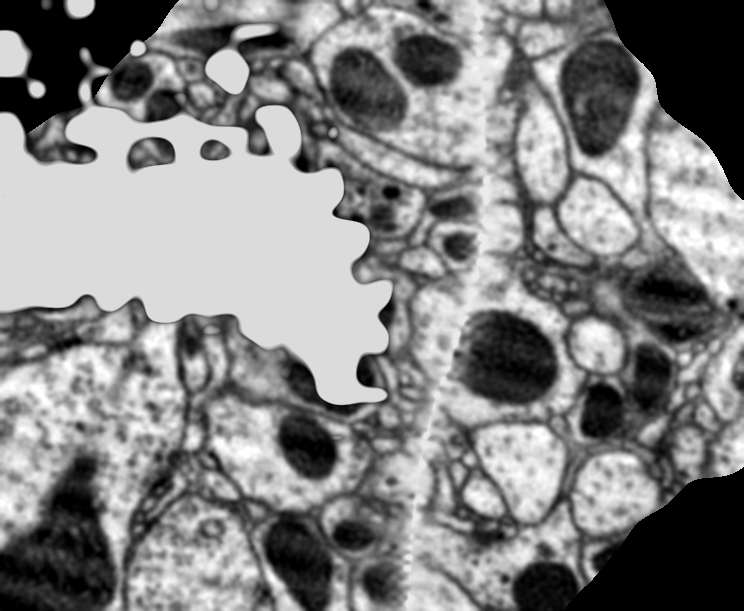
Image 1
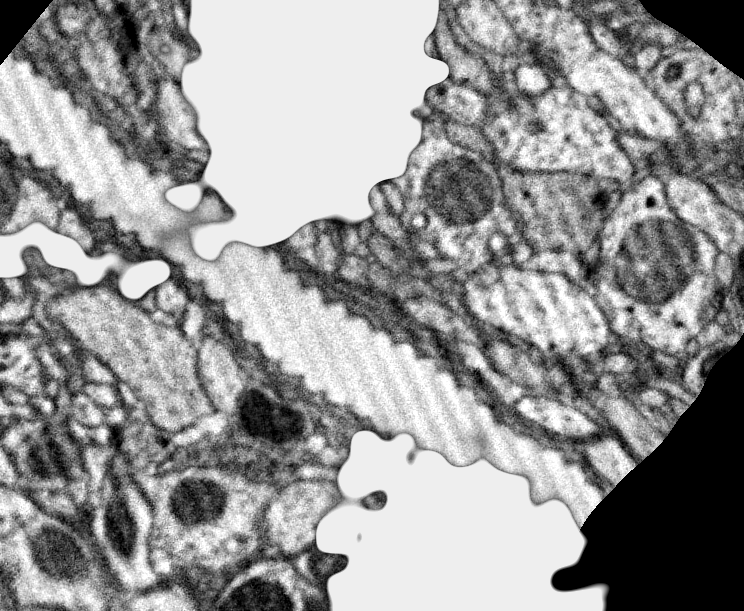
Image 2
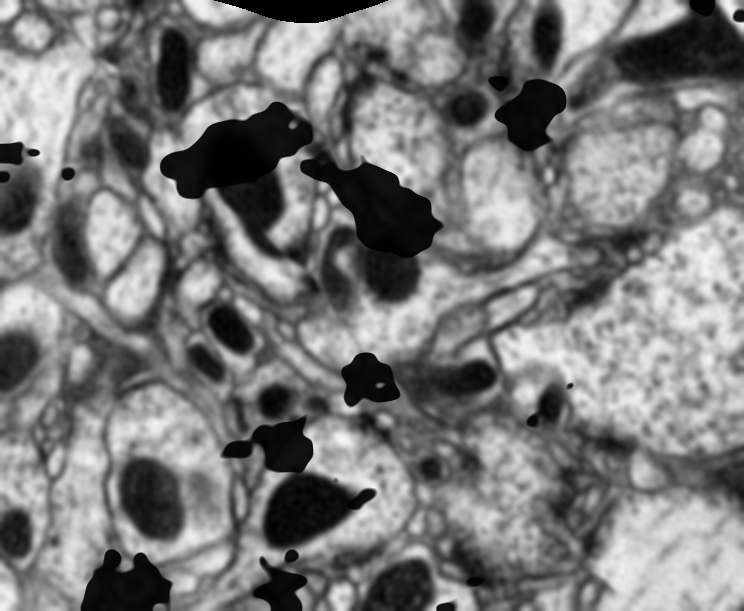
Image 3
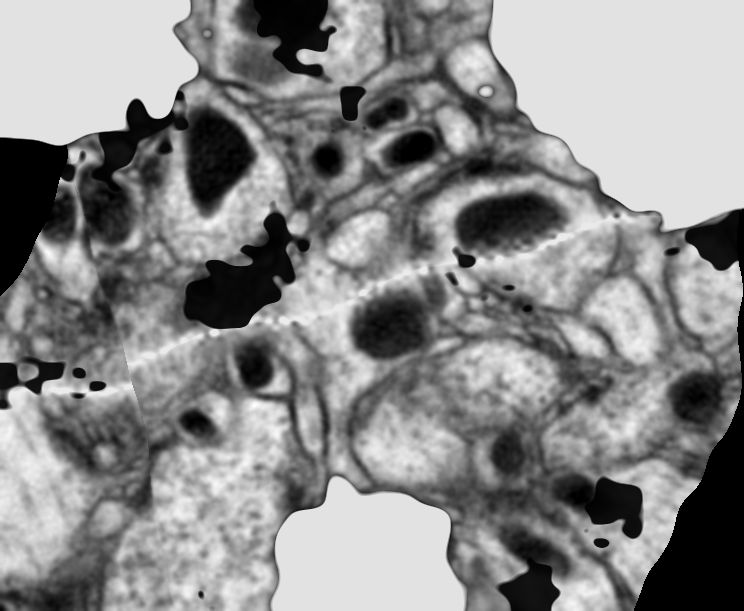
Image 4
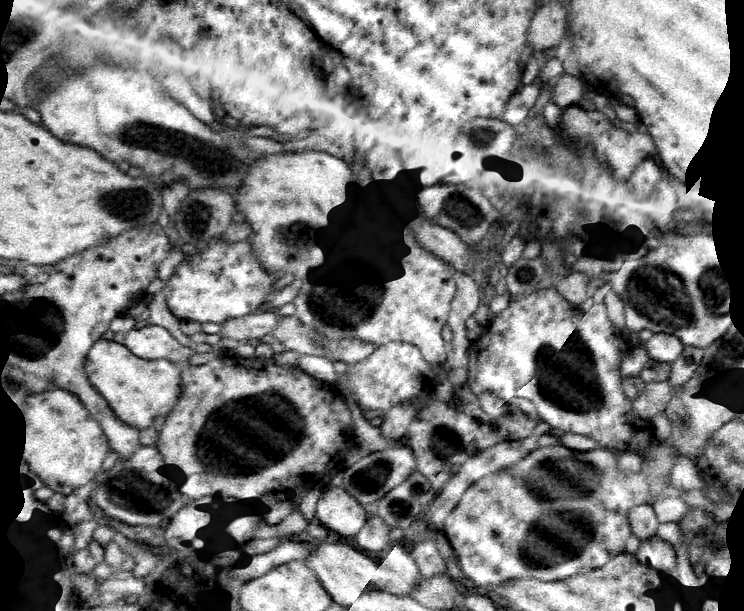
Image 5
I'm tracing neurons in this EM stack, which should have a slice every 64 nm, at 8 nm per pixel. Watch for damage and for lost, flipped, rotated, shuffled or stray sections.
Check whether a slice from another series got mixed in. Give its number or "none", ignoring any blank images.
2

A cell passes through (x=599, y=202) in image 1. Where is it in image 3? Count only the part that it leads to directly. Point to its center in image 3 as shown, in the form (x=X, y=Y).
(x=113, y=227)

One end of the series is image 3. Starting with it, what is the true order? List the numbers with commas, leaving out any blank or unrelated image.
3, 4, 5, 1

